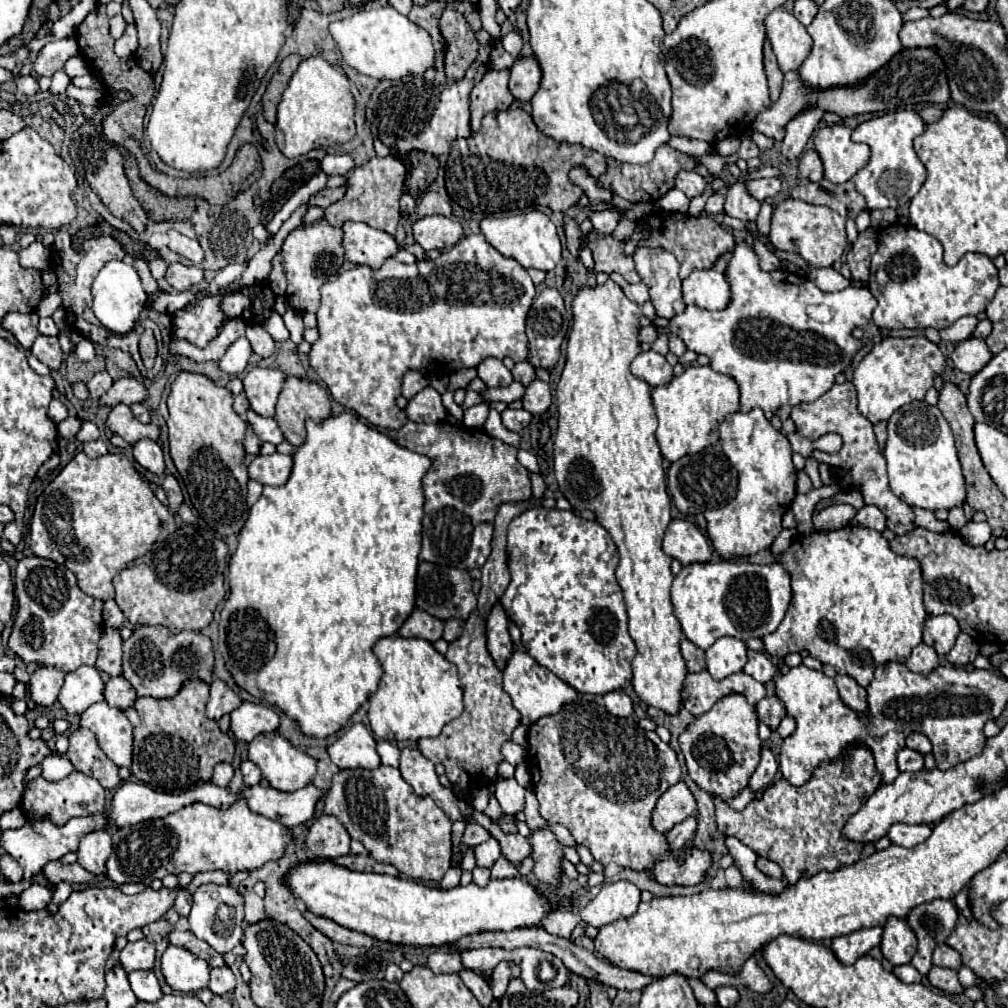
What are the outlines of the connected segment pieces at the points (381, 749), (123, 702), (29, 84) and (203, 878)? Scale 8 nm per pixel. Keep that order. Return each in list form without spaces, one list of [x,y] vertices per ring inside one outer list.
[[[386,740],[378,742],[378,754],[380,754],[380,758],[382,758],[382,764],[388,764],[388,766],[394,766],[394,768],[398,768],[400,750],[398,750],[398,746],[396,746],[396,744],[392,744],[392,742],[386,742]]]
[[[116,676],[116,678],[110,678],[106,682],[106,688],[104,688],[104,698],[110,706],[114,708],[120,708],[120,710],[126,710],[134,704],[134,700],[138,698],[136,690],[130,686],[130,682],[122,676]]]
[[[20,76],[20,78],[18,78],[18,88],[20,88],[20,92],[26,94],[26,96],[34,96],[34,94],[40,90],[38,80],[36,80],[34,76]]]
[[[216,870],[216,872],[198,872],[198,874],[194,874],[192,882],[188,886],[184,886],[184,890],[188,890],[192,894],[202,884],[228,884],[228,874],[220,872],[220,870]]]

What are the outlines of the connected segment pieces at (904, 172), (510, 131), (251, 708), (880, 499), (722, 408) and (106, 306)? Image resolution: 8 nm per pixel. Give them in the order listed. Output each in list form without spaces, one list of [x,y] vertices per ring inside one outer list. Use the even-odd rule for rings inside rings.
[[[898,110],[892,114],[866,120],[856,126],[856,130],[852,132],[852,140],[868,144],[872,150],[870,162],[852,178],[856,184],[856,190],[864,196],[868,210],[898,208],[902,202],[918,194],[920,186],[926,180],[926,168],[918,160],[912,148],[912,140],[918,134],[922,134],[924,128],[926,124],[916,110]]]
[[[510,106],[504,112],[486,114],[480,132],[454,140],[446,164],[446,190],[462,208],[484,216],[522,214],[538,206],[566,212],[582,196],[582,190],[568,180],[568,170],[574,164],[584,164],[594,176],[606,172],[602,154],[578,144],[556,144],[538,130],[528,112],[520,106]]]
[[[244,702],[230,712],[230,732],[236,740],[252,742],[262,732],[274,732],[278,728],[278,714],[262,704]]]
[[[852,382],[844,384],[834,384],[826,394],[822,394],[814,402],[802,402],[792,410],[792,422],[796,426],[796,432],[810,442],[818,440],[820,436],[828,432],[836,432],[842,436],[842,450],[838,454],[826,454],[820,450],[814,450],[812,456],[818,462],[824,462],[832,468],[834,478],[842,490],[858,490],[864,496],[864,504],[874,504],[878,506],[884,516],[886,516],[886,528],[892,530],[896,536],[908,534],[916,528],[914,524],[914,512],[912,508],[896,498],[888,486],[888,476],[886,476],[886,460],[882,454],[882,448],[878,444],[878,438],[874,434],[874,424],[858,412],[858,398],[856,398],[856,388]]]
[[[688,366],[684,374],[670,384],[654,388],[652,402],[658,416],[658,446],[666,460],[676,462],[686,454],[698,454],[716,444],[718,426],[726,414],[738,412],[740,408],[740,390],[736,380],[728,374],[718,374],[710,366]]]
[[[114,260],[114,262],[108,262],[100,272],[98,272],[98,282],[104,282],[102,286],[102,294],[94,294],[94,304],[92,304],[92,310],[98,310],[98,306],[102,306],[104,312],[94,312],[94,316],[100,320],[100,324],[114,332],[114,334],[128,334],[136,320],[140,318],[140,312],[142,308],[146,306],[146,292],[142,290],[142,284],[140,284],[140,278],[138,278],[138,272],[122,262],[122,260]]]

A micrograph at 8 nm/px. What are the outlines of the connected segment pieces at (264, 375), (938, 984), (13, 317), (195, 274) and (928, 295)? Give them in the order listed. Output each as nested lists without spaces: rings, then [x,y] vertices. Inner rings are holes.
[[[254,366],[244,376],[244,390],[252,404],[252,410],[260,416],[274,416],[278,394],[284,388],[288,374],[274,368],[258,368]]]
[[[934,966],[928,974],[928,980],[934,988],[946,992],[946,994],[960,994],[964,988],[958,982],[958,972],[956,970],[942,970],[938,966]]]
[[[10,312],[6,314],[2,326],[12,332],[16,336],[16,340],[20,342],[22,348],[30,350],[36,336],[38,336],[38,314],[18,314],[18,312]]]
[[[174,262],[168,266],[164,278],[174,290],[182,292],[182,290],[190,290],[192,286],[200,284],[204,280],[204,274],[200,266],[184,266],[180,262]]]
[[[892,224],[878,232],[878,250],[872,254],[870,266],[870,292],[878,300],[874,310],[874,324],[878,328],[900,330],[900,328],[948,328],[962,316],[984,312],[994,298],[998,282],[998,270],[984,254],[964,254],[956,266],[946,266],[942,260],[942,244],[928,232],[922,232],[910,224]]]

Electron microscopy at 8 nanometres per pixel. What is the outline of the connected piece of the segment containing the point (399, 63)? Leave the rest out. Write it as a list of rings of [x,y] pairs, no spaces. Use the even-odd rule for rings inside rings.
[[[384,6],[380,10],[358,10],[346,20],[332,22],[330,34],[336,40],[344,62],[360,74],[376,80],[398,80],[406,74],[424,74],[426,68],[434,64],[430,34],[412,24],[406,16],[398,14],[392,6]]]

